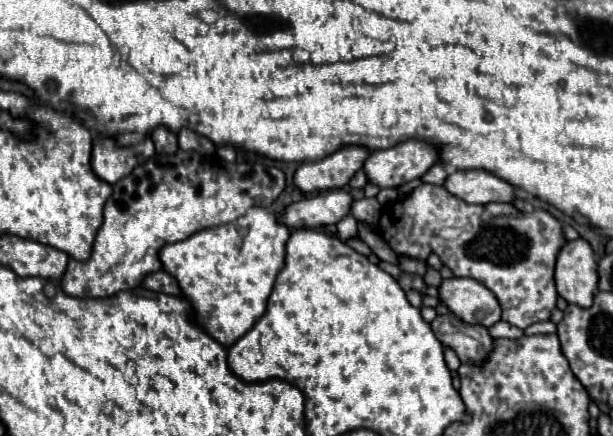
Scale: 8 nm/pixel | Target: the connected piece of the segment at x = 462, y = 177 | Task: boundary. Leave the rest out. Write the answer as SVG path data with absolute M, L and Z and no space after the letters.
M456 171L448 175L444 187L464 199L466 203L486 205L486 203L512 203L516 199L516 191L504 179L488 173L488 171Z

